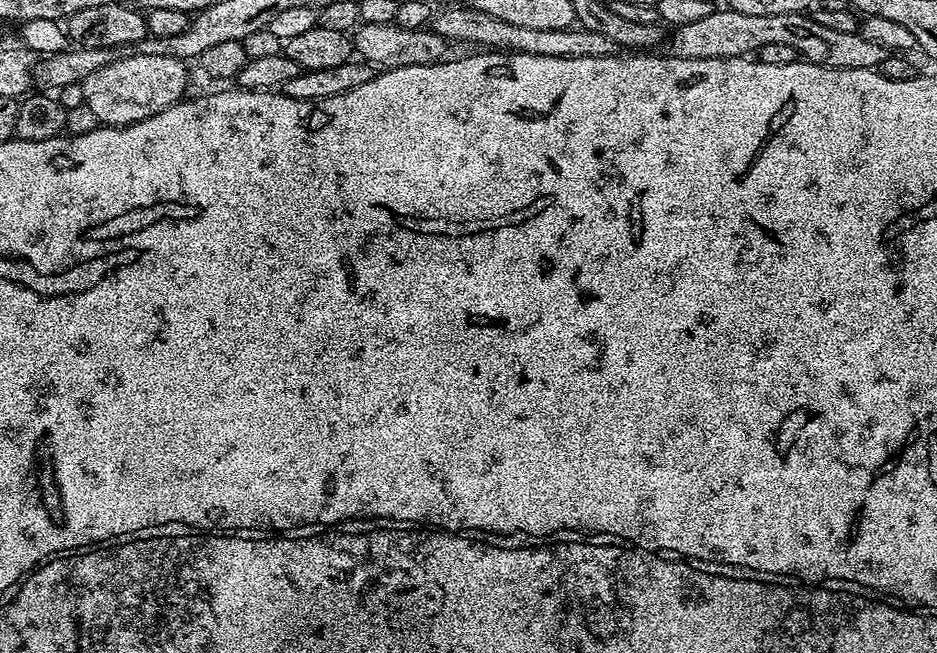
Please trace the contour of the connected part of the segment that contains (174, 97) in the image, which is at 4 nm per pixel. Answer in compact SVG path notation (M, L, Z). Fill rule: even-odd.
M125 54L121 60L94 70L82 81L84 104L94 110L94 118L104 126L123 128L125 124L142 122L185 99L188 72L185 61L158 54Z

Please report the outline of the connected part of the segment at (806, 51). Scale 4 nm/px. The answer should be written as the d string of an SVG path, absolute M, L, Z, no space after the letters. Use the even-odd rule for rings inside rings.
M713 10L698 22L675 29L670 36L671 55L687 60L694 58L751 57L759 53L762 46L785 45L793 47L801 61L838 70L879 69L881 62L889 56L887 48L878 46L861 36L859 31L845 34L822 26L815 15L798 14L742 14L731 10Z

